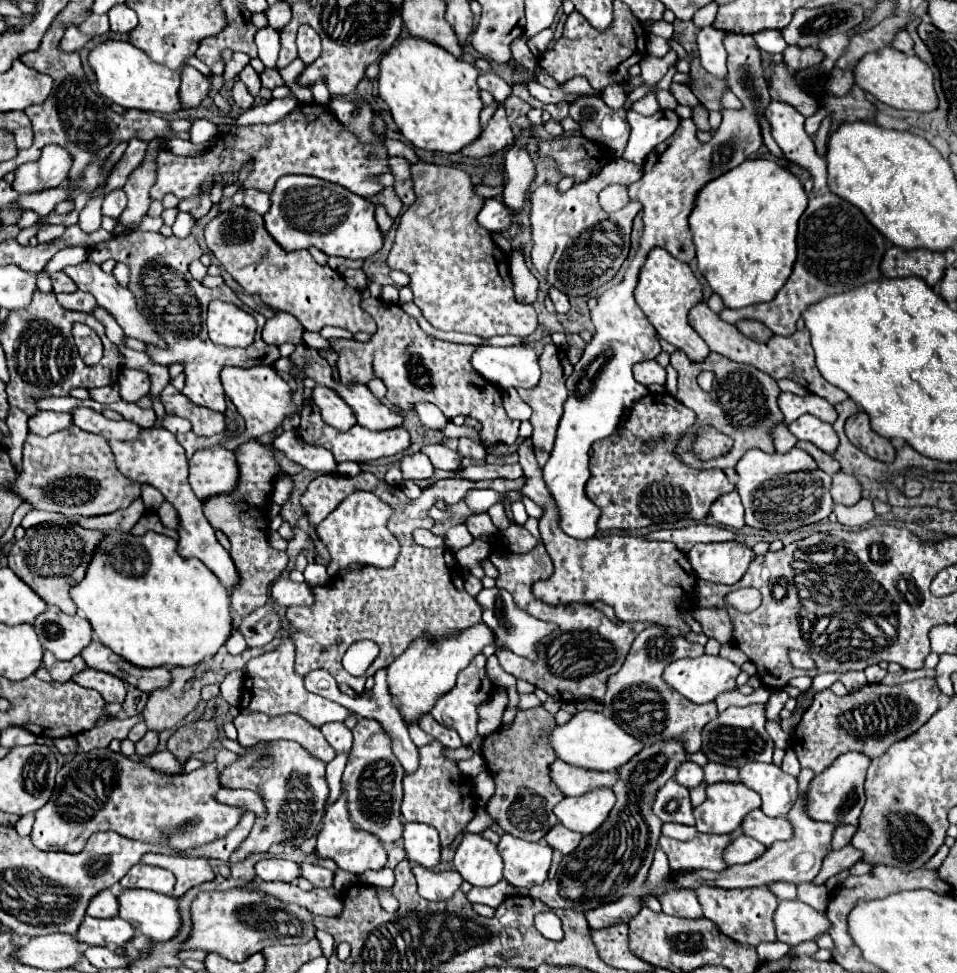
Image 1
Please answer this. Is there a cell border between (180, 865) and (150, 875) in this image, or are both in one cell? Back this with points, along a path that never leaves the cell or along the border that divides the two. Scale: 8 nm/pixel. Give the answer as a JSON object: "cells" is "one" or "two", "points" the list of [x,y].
{"cells":"two","points":[[141,863],[145,865],[159,866],[160,868],[165,868],[166,870],[172,872],[172,874],[176,877],[176,883],[172,892],[172,896]]}

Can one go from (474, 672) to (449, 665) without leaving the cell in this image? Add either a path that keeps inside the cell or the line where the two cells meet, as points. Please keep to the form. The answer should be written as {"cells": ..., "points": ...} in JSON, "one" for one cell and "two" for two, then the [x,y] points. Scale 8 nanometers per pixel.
{"cells":"two","points":[[430,713],[436,700],[454,688],[457,682],[457,675],[478,654],[482,653]]}

